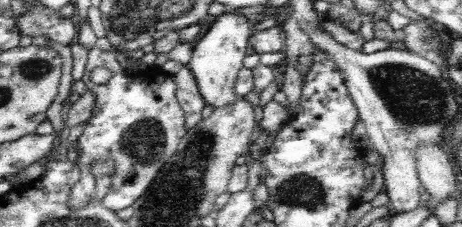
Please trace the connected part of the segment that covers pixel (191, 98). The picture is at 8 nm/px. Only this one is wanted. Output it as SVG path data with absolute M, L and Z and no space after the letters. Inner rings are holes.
M187 65L173 75L177 85L176 96L179 105L185 111L186 130L191 130L197 122L201 121L201 111L205 108L205 101L198 89L193 73Z

